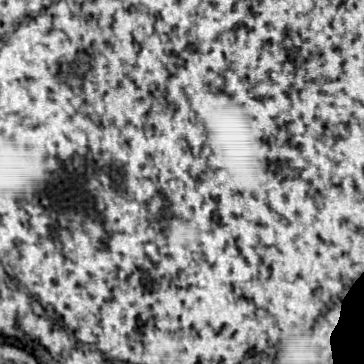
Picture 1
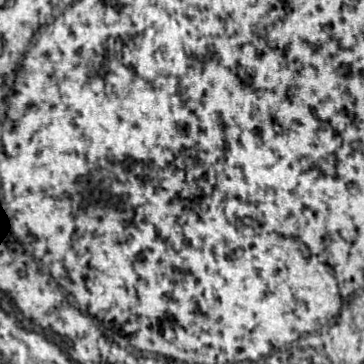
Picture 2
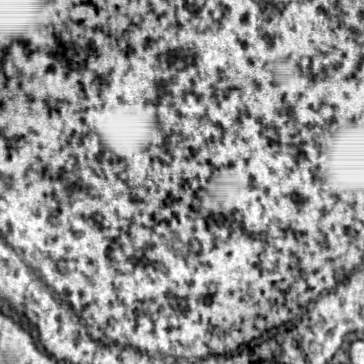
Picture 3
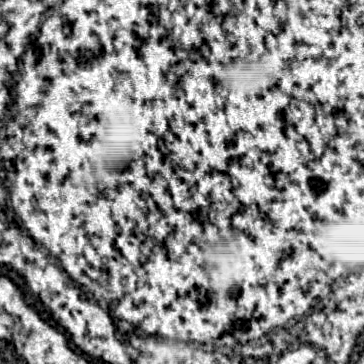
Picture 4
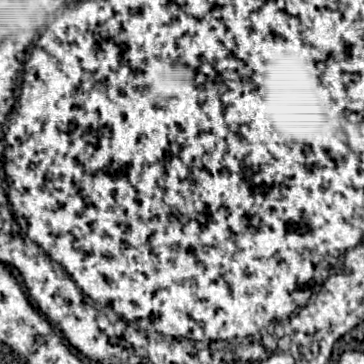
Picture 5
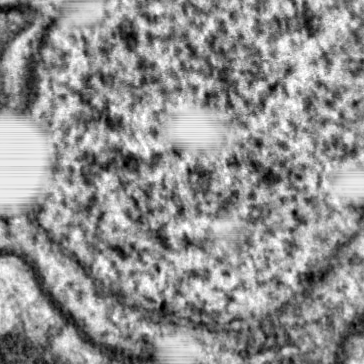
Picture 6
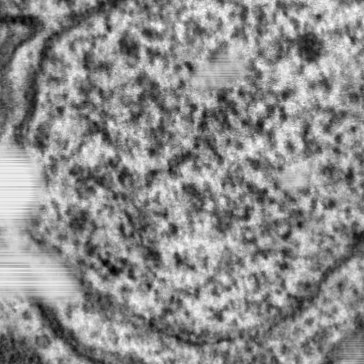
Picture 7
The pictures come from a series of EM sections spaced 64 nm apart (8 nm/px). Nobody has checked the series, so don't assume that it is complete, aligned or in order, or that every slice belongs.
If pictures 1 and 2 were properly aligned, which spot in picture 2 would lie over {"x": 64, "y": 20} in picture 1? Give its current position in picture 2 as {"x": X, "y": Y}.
{"x": 90, "y": 16}

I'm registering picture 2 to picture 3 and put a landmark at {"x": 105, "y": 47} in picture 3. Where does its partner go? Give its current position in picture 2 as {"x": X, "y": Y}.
{"x": 124, "y": 54}

